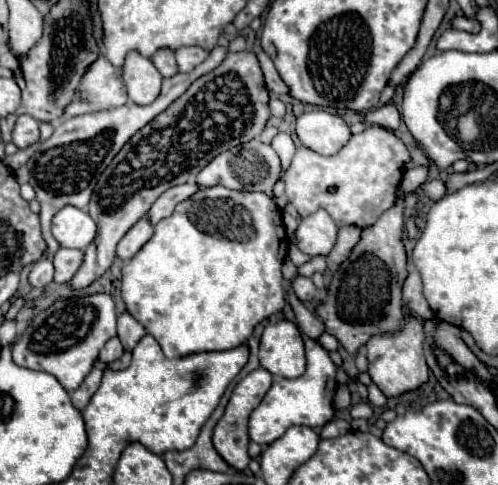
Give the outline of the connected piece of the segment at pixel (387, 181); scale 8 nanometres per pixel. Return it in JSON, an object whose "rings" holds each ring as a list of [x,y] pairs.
{"rings":[[[370,125],[366,131],[352,135],[350,141],[330,157],[322,157],[308,147],[298,147],[282,177],[286,187],[284,195],[298,209],[300,217],[308,217],[316,209],[326,209],[338,227],[368,227],[394,205],[396,187],[408,159],[408,149],[392,131]]]}

